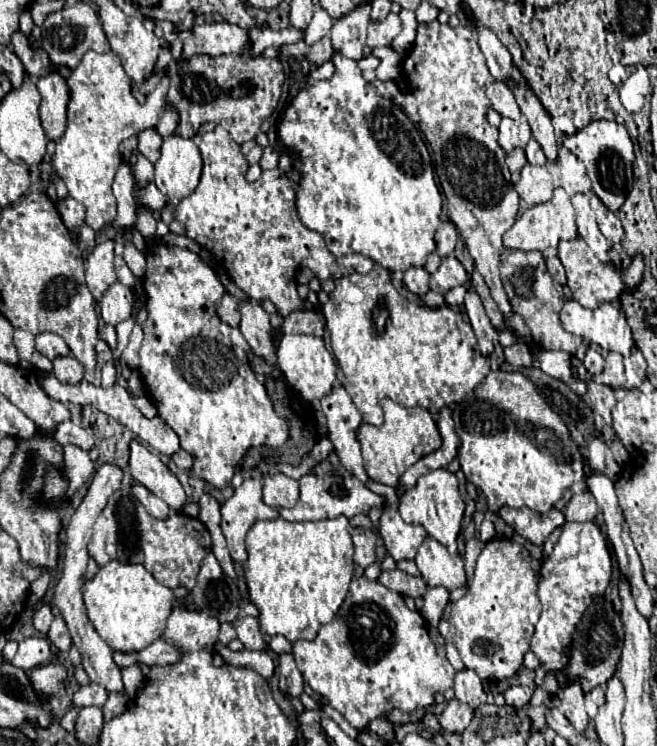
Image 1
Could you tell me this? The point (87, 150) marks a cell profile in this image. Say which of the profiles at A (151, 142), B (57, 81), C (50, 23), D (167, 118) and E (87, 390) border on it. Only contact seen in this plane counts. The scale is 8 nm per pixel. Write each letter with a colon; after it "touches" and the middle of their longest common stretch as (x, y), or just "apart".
A: touches (145, 129)
B: touches (66, 110)
C: touches (86, 52)
D: touches (159, 116)
E: apart

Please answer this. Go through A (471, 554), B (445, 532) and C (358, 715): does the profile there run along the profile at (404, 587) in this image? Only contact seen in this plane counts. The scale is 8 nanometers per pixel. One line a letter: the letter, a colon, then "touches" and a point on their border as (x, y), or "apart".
A: apart
B: apart
C: touches (390, 589)

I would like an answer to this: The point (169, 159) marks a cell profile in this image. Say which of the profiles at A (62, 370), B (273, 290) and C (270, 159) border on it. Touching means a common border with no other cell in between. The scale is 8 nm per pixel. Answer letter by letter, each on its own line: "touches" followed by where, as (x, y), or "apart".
A: apart
B: touches (200, 174)
C: apart

